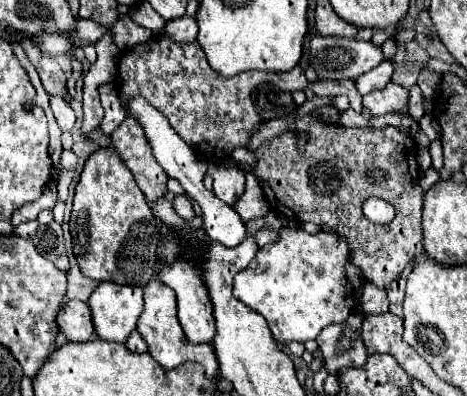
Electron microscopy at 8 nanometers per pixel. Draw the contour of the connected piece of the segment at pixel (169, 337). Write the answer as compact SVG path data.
M152 278L144 288L144 312L138 320L138 332L148 342L152 358L160 362L166 370L172 370L184 362L198 362L198 364L208 364L208 372L206 372L208 378L218 376L218 362L214 356L214 346L190 344L186 340L176 318L176 294L166 284L160 284L156 278Z

